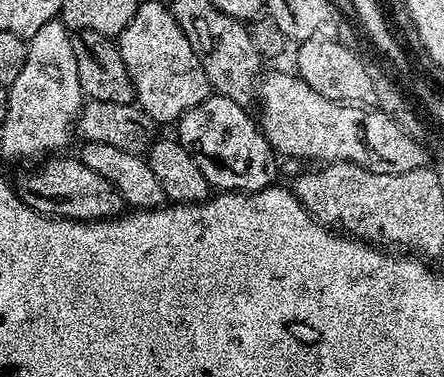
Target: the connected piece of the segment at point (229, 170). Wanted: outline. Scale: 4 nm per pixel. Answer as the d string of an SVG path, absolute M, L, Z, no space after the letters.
M208 95L197 107L185 111L179 116L177 122L177 140L193 155L193 163L201 167L205 179L219 191L232 193L255 193L259 189L265 189L268 185L276 184L275 165L271 162L273 150L267 142L267 137L258 124L251 122L248 110L244 106L233 103L233 99L225 99L218 95Z

